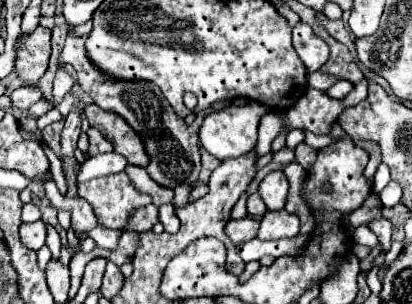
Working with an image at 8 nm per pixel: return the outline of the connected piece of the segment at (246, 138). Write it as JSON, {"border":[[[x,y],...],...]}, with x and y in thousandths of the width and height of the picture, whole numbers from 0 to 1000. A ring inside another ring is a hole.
{"border":[[[604,332],[595,345],[556,345],[527,365],[512,365],[483,424],[483,464],[488,477],[522,510],[527,523],[561,523],[561,516],[580,516],[595,510],[600,497],[609,497],[609,484],[619,484],[624,470],[624,418],[638,378],[648,378],[653,352],[624,332]]]}

